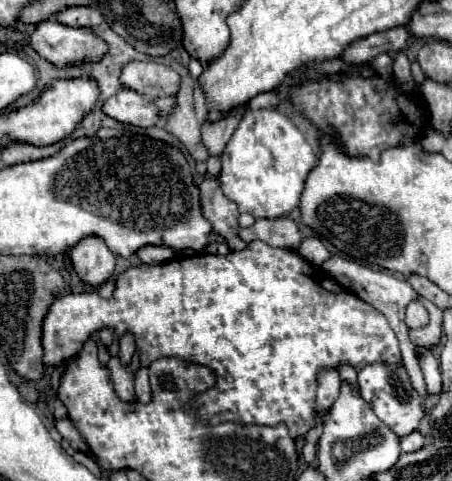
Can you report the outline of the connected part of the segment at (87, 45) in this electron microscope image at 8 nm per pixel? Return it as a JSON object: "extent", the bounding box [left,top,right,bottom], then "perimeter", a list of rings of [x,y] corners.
{"extent":[31,18,109,68],"perimeter":[[[55,18],[37,24],[37,30],[31,34],[31,46],[55,68],[99,62],[109,48],[91,28],[71,28]]]}

